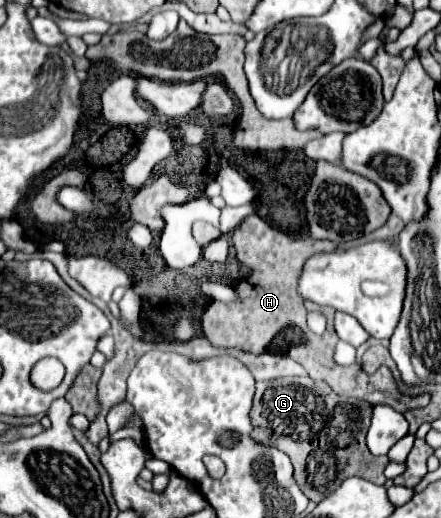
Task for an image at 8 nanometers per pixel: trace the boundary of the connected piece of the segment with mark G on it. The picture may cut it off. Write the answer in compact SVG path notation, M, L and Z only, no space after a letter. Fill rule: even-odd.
M309 376L263 380L263 386L255 392L253 408L251 408L253 440L259 444L263 442L265 446L275 446L291 458L291 464L295 468L295 480L299 482L299 486L307 494L307 498L313 502L321 502L327 494L337 490L341 486L341 482L349 476L361 476L373 484L385 484L383 470L385 470L389 458L373 456L371 452L367 454L365 436L367 436L369 420L371 420L371 404L367 404L363 400L355 400L355 398L341 398L329 388L327 382L311 380ZM361 458L363 458L363 462L373 460L377 464L377 468L359 468L361 462L357 462L357 460L361 460Z

